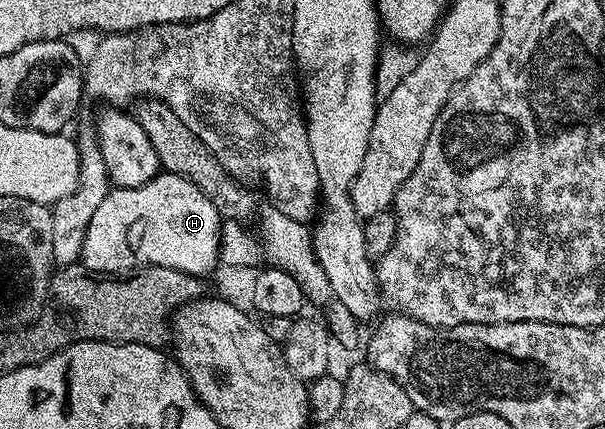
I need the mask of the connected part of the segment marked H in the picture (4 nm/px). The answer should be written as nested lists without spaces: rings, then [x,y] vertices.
[[[161,170],[143,186],[135,186],[134,189],[110,187],[103,202],[99,202],[99,210],[95,210],[91,216],[79,260],[92,272],[125,274],[150,264],[167,266],[183,274],[205,278],[218,267],[221,259],[221,224],[223,225],[221,211],[213,205],[211,198],[207,198],[207,194],[203,194],[199,186],[195,186],[195,182],[174,172]]]

